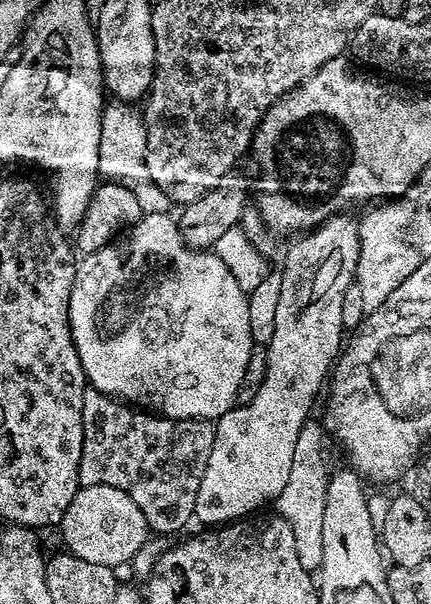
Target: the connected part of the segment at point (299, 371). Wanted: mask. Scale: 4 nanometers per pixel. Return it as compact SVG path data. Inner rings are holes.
M343 214L334 216L330 220L318 225L317 228L299 235L298 240L290 248L290 253L286 256L286 269L282 272L282 285L278 288L278 301L274 304L274 329L270 332L270 344L265 345L266 349L266 373L264 374L264 382L260 386L260 390L256 390L256 398L252 398L252 402L247 404L238 404L237 406L225 412L223 416L217 417L214 424L214 441L212 442L212 454L208 458L208 466L204 470L204 478L200 482L200 494L196 498L195 517L206 524L214 524L213 526L225 526L231 522L241 521L243 518L249 517L251 514L257 513L261 504L277 501L280 490L284 490L284 486L288 482L288 474L292 471L292 453L296 451L296 438L300 438L300 426L304 426L304 422L311 419L312 412L310 407L314 404L314 399L318 396L318 391L323 391L324 385L327 383L328 377L331 375L332 369L344 347L344 329L342 327L342 306L344 304L344 294L348 290L348 286L355 283L356 273L358 271L358 259L360 258L360 234L358 233L359 221L349 220L349 215Z

